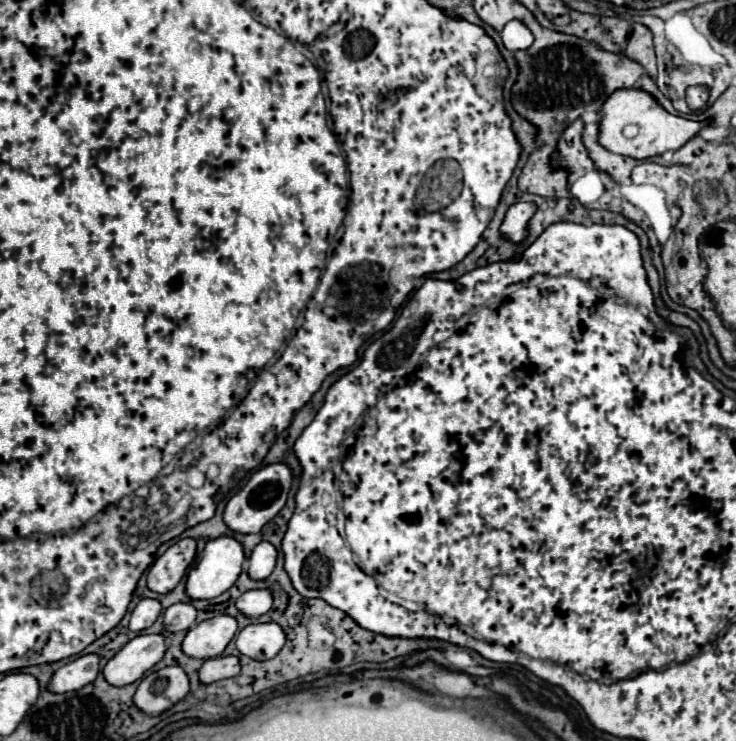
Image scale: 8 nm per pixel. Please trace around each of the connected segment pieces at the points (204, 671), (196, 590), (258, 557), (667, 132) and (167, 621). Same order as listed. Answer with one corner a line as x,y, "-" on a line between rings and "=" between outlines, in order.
214,657
214,659
206,659
204,665
198,671
198,677
204,685
210,685
214,681
220,679
228,679
228,677
236,677
240,673
240,663
238,657
=
218,537
218,539
208,541
204,551
196,557
196,561
192,563
192,567
188,571
186,595
190,599
214,599
218,595
222,595
224,591
228,591
236,583
236,579
242,571
242,563
244,563
244,551
236,539
=
262,541
260,545
256,545
256,549
248,559
248,575
254,581
264,581
274,571
274,565
276,565
276,549
272,543
=
620,89
608,95
600,111
602,111
600,133
598,133
600,145
612,153
632,157
638,161
644,161
654,155
662,155
664,151
680,149
696,135
696,131
708,125
708,123
698,123
698,121
670,115
656,103
654,97
650,97
642,89
=
176,603
164,611
164,629
170,633
188,631
194,625
196,609
190,603

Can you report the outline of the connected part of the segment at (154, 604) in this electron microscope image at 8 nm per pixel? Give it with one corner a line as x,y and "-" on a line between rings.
142,599
136,609
132,611
132,617
130,617
130,631
142,631
142,629
148,629
156,619
158,615
162,613
162,607
156,599

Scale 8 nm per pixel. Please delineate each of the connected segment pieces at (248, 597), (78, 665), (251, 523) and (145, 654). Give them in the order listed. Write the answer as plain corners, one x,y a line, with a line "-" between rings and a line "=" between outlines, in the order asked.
254,589
246,591
238,601
236,609
242,611
246,617
260,617
272,607
272,593
268,589
=
90,653
90,655
78,657
74,661
66,663
48,681
48,691
50,693
68,693
68,691
76,691
76,689
82,689
84,685
92,683
96,679
96,675
100,673
98,661
100,661
100,657
=
274,463
258,469
250,477
250,481
226,503
224,517
222,517
226,527
234,533
244,533
244,535
258,533
284,507
290,485
292,485
292,473
284,463
=
138,635
126,643
102,669
104,679
114,687
124,687
142,679
166,653
164,635

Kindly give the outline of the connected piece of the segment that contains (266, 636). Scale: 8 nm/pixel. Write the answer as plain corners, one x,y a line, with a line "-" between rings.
278,623
248,625
236,637
238,651
256,661
266,661
276,657
278,651
284,647
284,643
286,635

